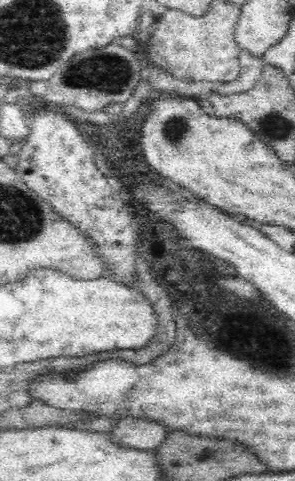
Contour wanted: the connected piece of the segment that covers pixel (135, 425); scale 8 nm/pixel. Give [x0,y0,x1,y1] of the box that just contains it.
[109,418,167,451]

